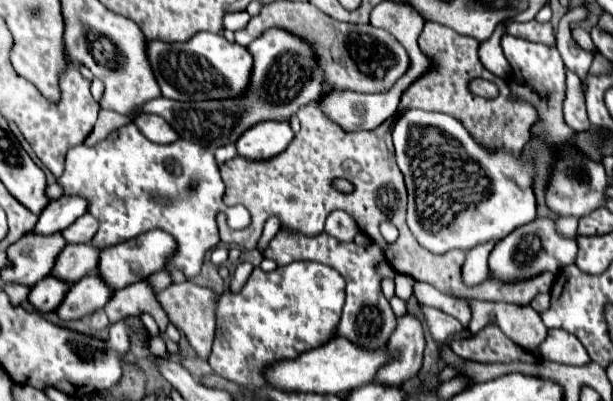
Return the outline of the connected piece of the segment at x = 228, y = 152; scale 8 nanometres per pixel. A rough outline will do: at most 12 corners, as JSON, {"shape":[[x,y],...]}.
{"shape":[[235,143],[223,145],[215,151],[217,163],[225,163],[237,155]]}

